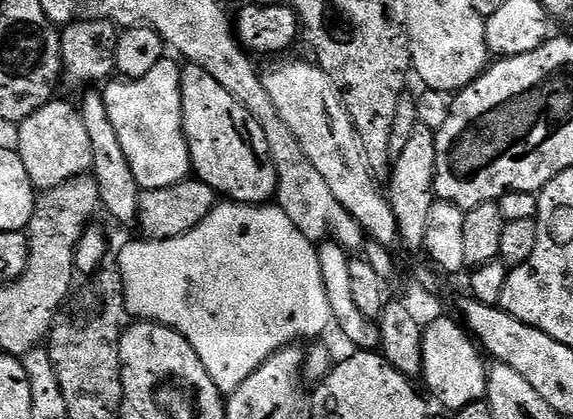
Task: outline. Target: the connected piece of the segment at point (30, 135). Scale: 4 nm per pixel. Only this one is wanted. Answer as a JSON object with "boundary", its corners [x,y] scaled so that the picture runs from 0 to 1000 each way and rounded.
{"boundary":[[[96,234],[86,239],[63,272],[30,298],[31,375],[42,387],[42,406],[49,406],[49,425],[61,451],[96,449],[134,420],[148,420],[164,399],[161,337],[154,329],[154,310],[147,303],[147,282],[134,255],[129,258],[115,239]]]}

